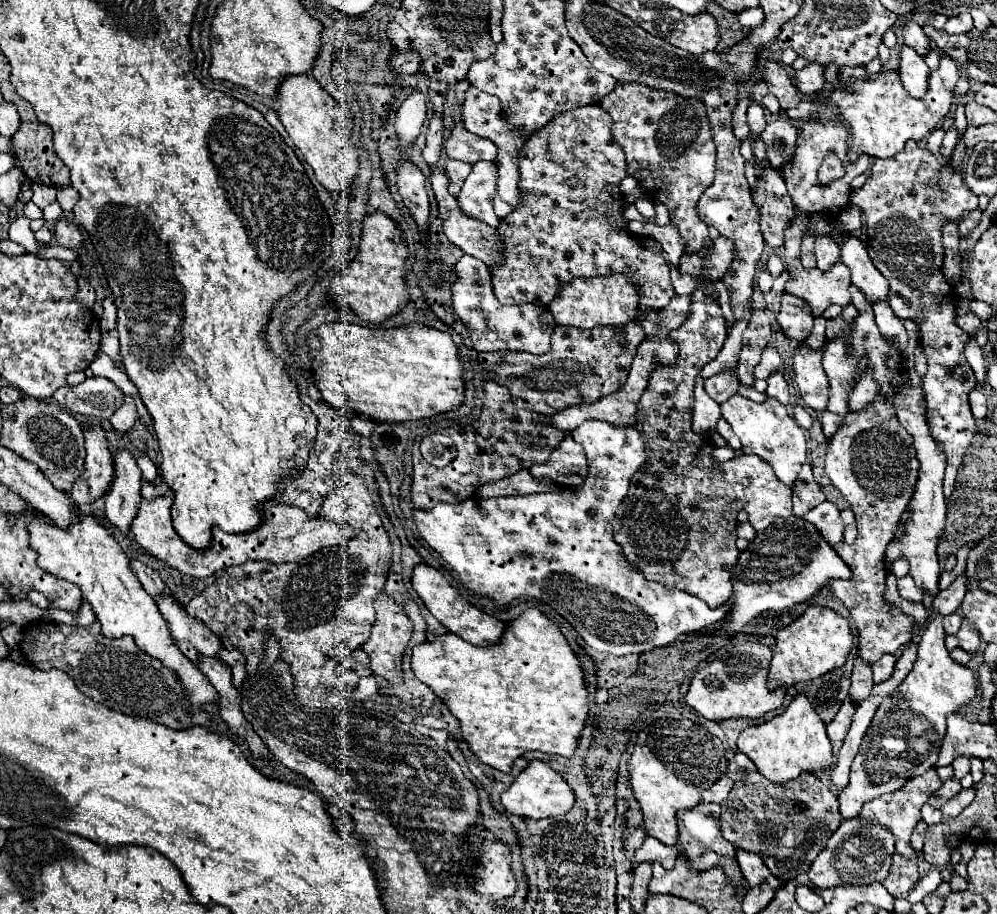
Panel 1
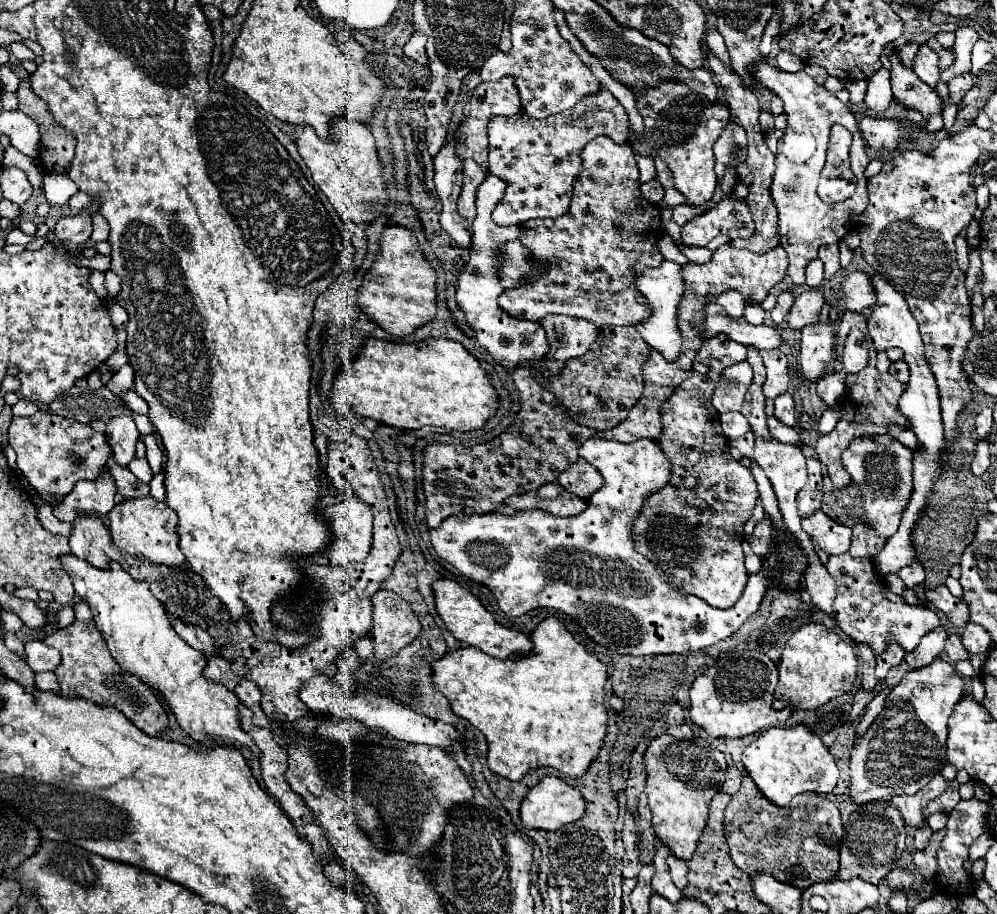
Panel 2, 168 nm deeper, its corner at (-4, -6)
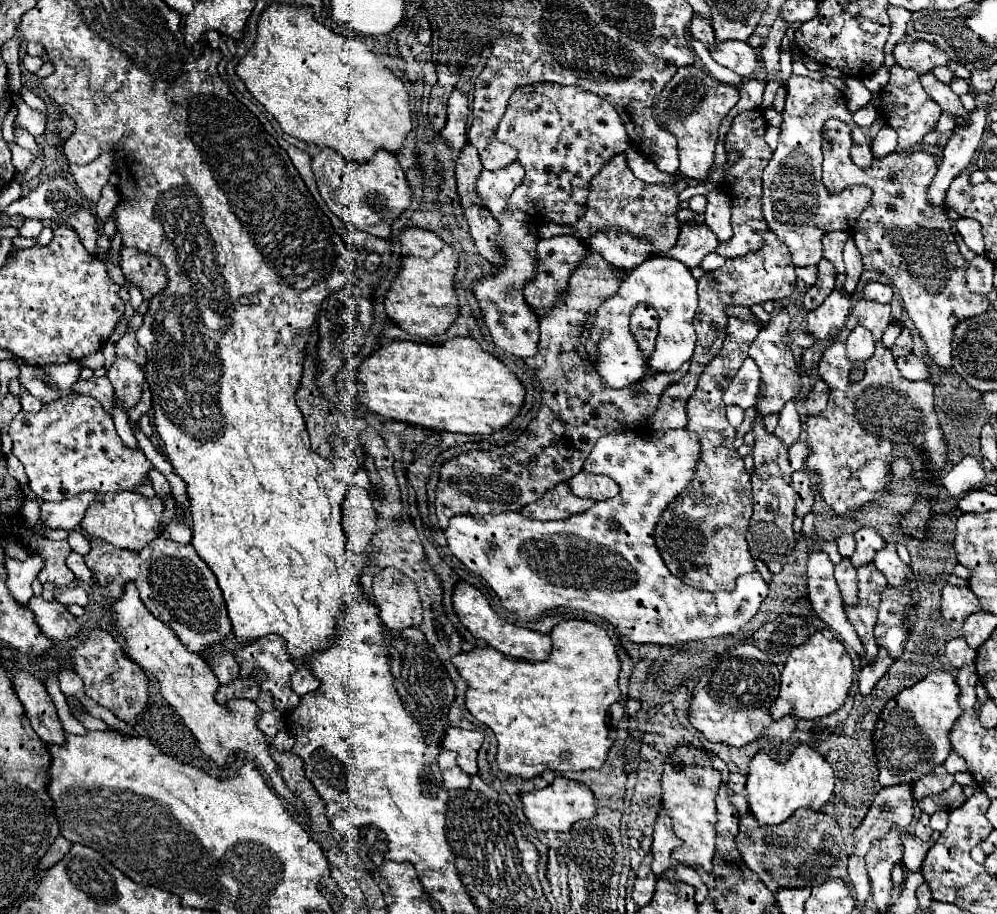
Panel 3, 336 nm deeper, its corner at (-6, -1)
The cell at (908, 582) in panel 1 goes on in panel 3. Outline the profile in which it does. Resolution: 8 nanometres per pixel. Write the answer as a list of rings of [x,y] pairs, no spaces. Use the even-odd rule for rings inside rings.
[[[951,584],[943,586],[943,590],[941,590],[941,614],[949,626],[961,630],[965,618],[977,610],[979,610],[979,600],[975,598],[975,594],[967,586],[963,586],[963,588],[957,588]]]

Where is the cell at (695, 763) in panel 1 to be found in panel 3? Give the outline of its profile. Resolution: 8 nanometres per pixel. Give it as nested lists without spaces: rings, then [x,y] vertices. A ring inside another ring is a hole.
[[[681,744],[673,750],[673,758],[665,762],[663,778],[661,778],[661,806],[669,812],[673,820],[675,834],[683,840],[683,844],[673,850],[673,860],[685,866],[703,866],[705,870],[713,870],[713,852],[715,852],[715,824],[717,810],[715,798],[721,786],[721,772],[711,766],[711,752],[705,748],[697,748],[693,744]]]

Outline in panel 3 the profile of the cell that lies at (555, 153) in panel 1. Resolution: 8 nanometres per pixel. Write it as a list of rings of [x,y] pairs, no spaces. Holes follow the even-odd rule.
[[[625,154],[613,156],[601,172],[591,180],[589,196],[587,196],[587,212],[579,218],[573,226],[557,226],[557,222],[543,222],[537,228],[539,238],[553,238],[553,236],[573,236],[577,240],[589,238],[589,234],[597,234],[601,230],[625,230],[637,238],[645,238],[653,246],[653,254],[667,252],[675,246],[677,234],[679,234],[679,222],[675,218],[679,198],[673,190],[673,186],[653,186],[637,180],[627,166]]]

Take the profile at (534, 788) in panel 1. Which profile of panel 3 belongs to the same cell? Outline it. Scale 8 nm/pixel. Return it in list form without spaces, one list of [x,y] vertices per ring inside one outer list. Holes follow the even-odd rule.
[[[555,776],[555,780],[535,792],[523,794],[523,812],[531,824],[531,828],[547,832],[547,830],[555,830],[555,832],[565,832],[571,828],[571,824],[575,824],[577,820],[589,820],[595,816],[595,798],[593,792],[579,784],[573,782],[565,776]]]

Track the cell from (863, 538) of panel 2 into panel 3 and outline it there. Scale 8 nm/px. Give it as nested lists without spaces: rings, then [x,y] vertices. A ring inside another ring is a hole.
[[[867,526],[859,528],[855,532],[855,540],[857,540],[857,548],[851,556],[851,562],[855,568],[873,562],[875,554],[887,546],[887,542],[881,538],[881,534],[877,534],[877,530],[871,530]]]

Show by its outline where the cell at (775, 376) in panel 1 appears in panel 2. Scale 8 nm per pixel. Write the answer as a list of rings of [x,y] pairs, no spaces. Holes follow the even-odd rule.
[[[789,393],[779,395],[779,399],[775,399],[775,417],[787,427],[795,427],[795,423],[797,423],[795,405],[793,405],[793,397]]]

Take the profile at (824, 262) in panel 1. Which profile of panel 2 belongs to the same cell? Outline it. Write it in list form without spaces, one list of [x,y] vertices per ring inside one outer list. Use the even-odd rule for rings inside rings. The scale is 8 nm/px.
[[[821,247],[819,259],[825,263],[825,279],[831,279],[839,271],[839,249],[837,247]]]

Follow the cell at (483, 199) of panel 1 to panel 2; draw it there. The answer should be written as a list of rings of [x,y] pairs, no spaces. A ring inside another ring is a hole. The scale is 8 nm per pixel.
[[[487,175],[487,179],[479,185],[477,189],[477,217],[473,221],[473,245],[471,245],[471,259],[463,268],[463,275],[459,277],[457,285],[457,303],[465,311],[465,317],[471,325],[471,329],[477,333],[479,343],[493,355],[497,363],[501,363],[507,369],[515,369],[521,363],[527,361],[539,361],[547,353],[547,339],[545,331],[541,329],[539,323],[525,321],[525,319],[515,319],[507,315],[497,299],[501,295],[501,281],[499,281],[499,269],[501,263],[497,259],[499,251],[499,239],[519,239],[519,227],[499,227],[491,219],[493,209],[501,203],[505,195],[507,183],[497,177],[497,175]]]

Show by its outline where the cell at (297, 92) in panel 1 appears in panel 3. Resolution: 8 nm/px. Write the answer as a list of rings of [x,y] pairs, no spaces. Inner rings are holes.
[[[317,146],[317,152],[311,158],[311,168],[315,172],[319,192],[333,214],[337,214],[347,226],[379,238],[391,238],[391,222],[409,208],[411,200],[411,188],[395,154],[375,150],[369,162],[353,164],[341,158],[341,154],[335,154],[331,148]]]

